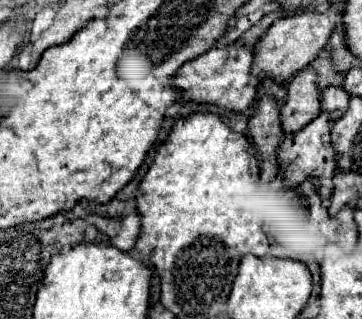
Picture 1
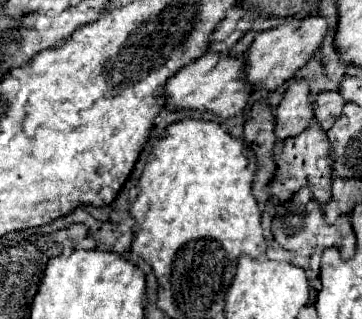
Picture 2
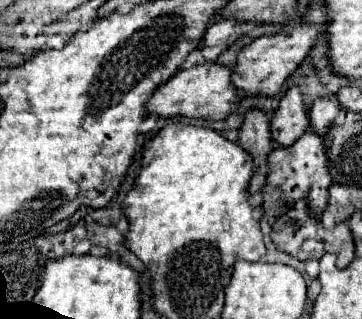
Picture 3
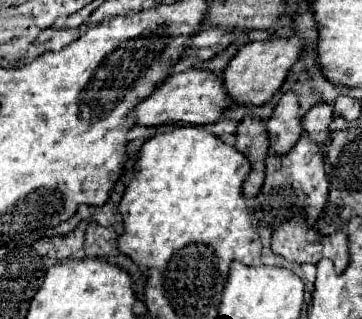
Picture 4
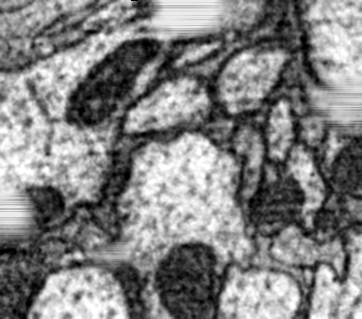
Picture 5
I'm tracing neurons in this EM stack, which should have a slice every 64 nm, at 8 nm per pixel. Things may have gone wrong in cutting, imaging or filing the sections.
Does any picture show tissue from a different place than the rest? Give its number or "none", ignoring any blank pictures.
none

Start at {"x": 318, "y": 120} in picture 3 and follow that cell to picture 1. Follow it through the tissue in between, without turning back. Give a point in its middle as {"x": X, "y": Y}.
{"x": 334, "y": 102}

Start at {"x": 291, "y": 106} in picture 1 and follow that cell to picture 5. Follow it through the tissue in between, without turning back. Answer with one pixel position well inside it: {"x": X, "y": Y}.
{"x": 280, "y": 132}

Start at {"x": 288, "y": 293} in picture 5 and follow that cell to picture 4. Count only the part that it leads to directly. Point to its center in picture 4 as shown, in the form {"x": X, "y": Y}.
{"x": 259, "y": 308}

